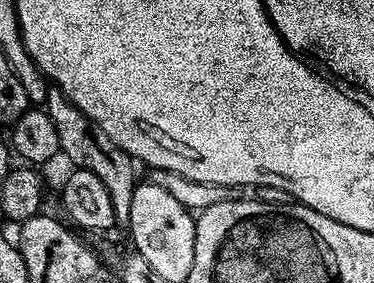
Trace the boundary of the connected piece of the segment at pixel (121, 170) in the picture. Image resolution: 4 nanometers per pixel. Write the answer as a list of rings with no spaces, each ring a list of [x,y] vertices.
[[[48,87],[45,111],[49,114],[49,118],[53,118],[53,127],[57,130],[60,153],[64,157],[67,155],[75,168],[88,168],[90,172],[97,174],[97,178],[101,178],[101,182],[105,182],[105,190],[109,190],[109,198],[113,202],[116,225],[126,226],[129,222],[129,206],[133,202],[133,190],[137,183],[136,161],[132,160],[129,153],[123,152],[117,147],[102,148],[95,141],[96,133],[93,131],[91,121],[81,114],[81,110],[77,110],[77,106],[73,106],[73,102],[67,100],[67,95],[60,88]]]

